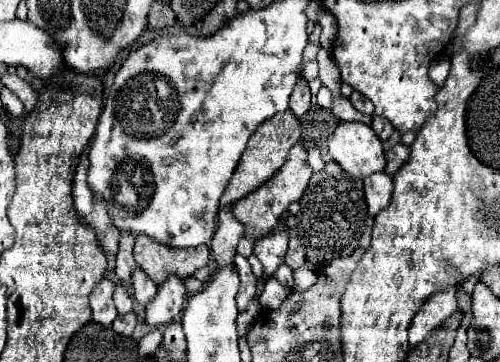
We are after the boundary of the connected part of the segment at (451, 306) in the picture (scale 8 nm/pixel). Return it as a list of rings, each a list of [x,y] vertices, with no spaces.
[[[444,290],[440,294],[434,294],[432,298],[428,298],[428,302],[420,308],[420,312],[416,314],[416,318],[408,330],[410,344],[416,346],[416,344],[424,342],[430,336],[430,332],[440,328],[456,310],[458,310],[456,290]]]

